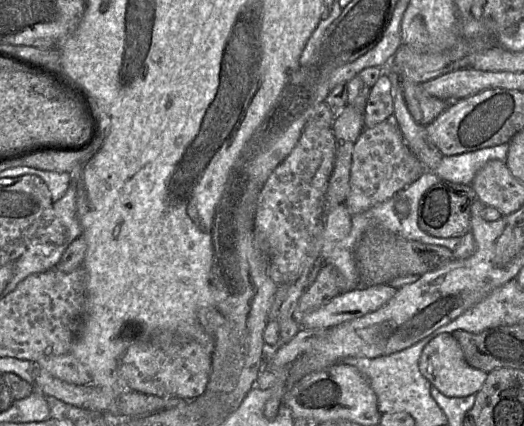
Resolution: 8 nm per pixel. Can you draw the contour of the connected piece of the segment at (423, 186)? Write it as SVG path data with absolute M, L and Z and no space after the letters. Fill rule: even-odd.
M425 171L418 180L397 192L390 199L371 207L370 209L363 213L351 216L351 229L354 226L357 235L360 231L367 231L367 229L370 227L380 226L407 240L418 241L424 244L444 246L450 249L451 251L454 251L460 242L459 237L455 238L434 237L423 231L418 224L417 213L420 199L430 187L432 187L439 181L441 180L434 172Z

